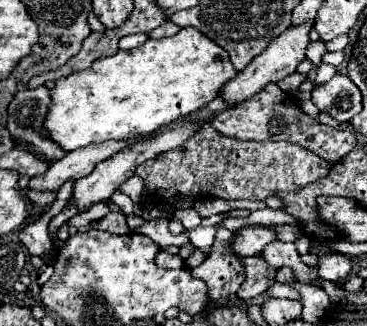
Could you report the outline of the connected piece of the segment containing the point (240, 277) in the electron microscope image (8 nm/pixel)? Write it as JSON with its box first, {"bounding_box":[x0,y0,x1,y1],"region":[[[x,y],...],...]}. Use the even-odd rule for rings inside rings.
{"bounding_box":[190,224,246,304],"region":[[[216,224],[216,242],[210,256],[196,268],[190,268],[192,276],[200,278],[208,286],[208,296],[212,300],[226,298],[230,304],[242,304],[236,296],[236,290],[246,278],[242,256],[232,250],[234,232]]]}

